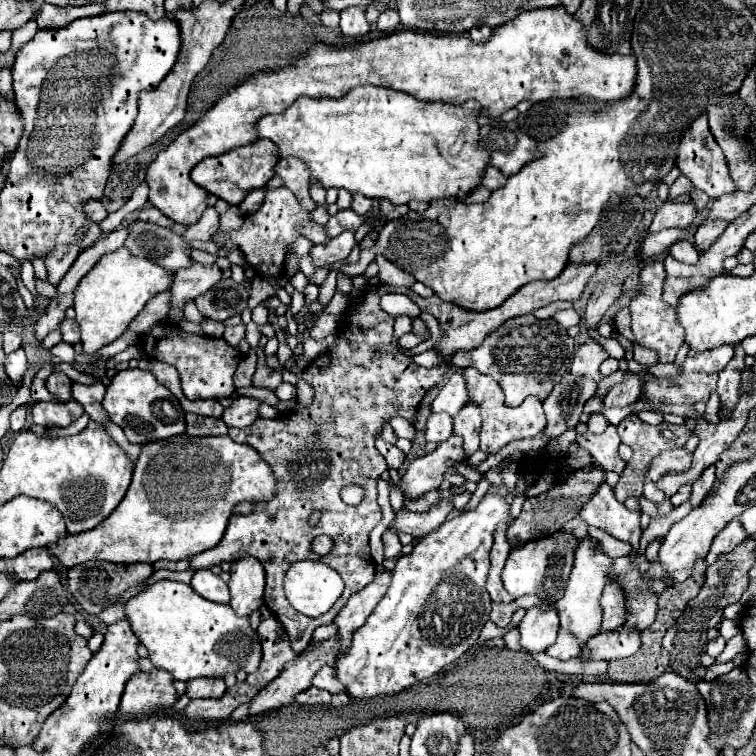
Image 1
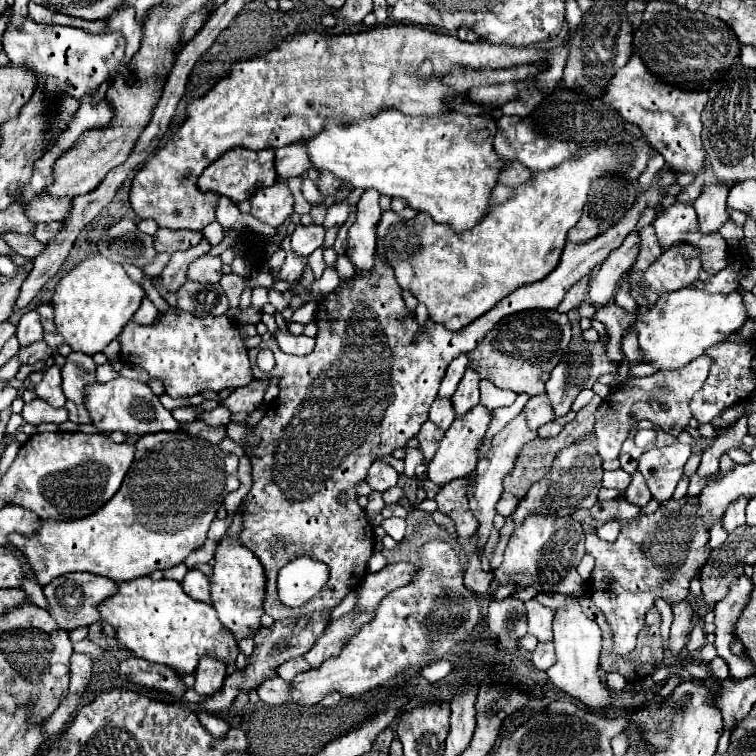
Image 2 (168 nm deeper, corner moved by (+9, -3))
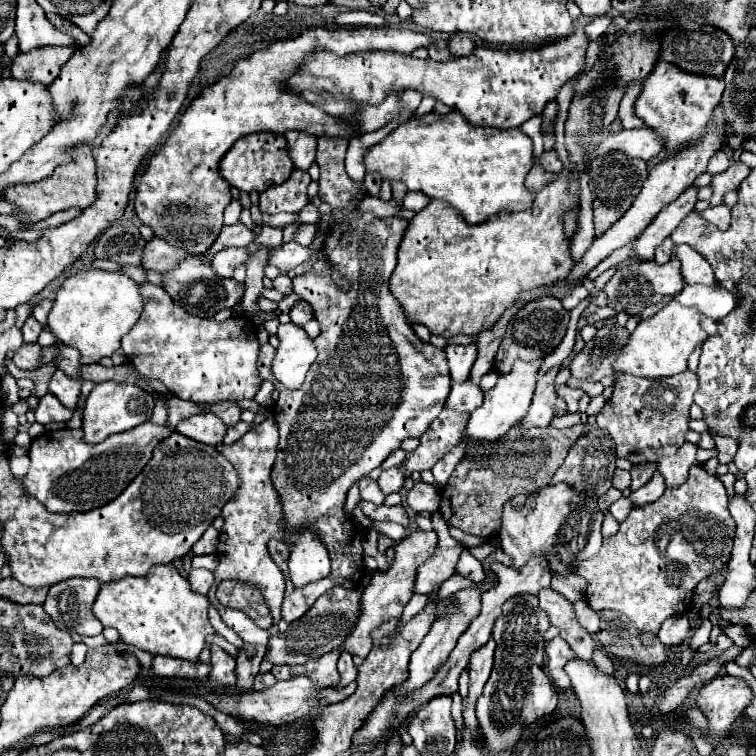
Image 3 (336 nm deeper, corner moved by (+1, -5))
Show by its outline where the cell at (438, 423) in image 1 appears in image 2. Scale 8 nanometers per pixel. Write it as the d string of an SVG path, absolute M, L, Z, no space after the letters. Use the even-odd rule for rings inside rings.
M437 398L437 400L431 404L429 420L435 422L439 428L447 430L447 428L451 426L451 422L455 420L455 408L453 408L451 398Z

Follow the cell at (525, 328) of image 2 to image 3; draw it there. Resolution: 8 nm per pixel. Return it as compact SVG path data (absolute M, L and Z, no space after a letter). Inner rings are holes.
M543 296L543 298L537 298L529 304L525 304L515 314L515 318L511 318L511 322L507 324L509 330L503 336L503 342L501 342L497 356L495 356L495 372L499 376L509 374L515 360L533 362L533 360L545 358L561 344L561 340L567 332L567 324L569 324L569 310L565 310L561 300L555 296Z

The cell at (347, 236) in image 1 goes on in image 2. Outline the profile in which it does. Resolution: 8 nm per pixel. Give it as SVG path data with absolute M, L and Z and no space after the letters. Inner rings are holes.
M291 252L287 254L287 260L285 264L281 266L279 270L279 280L285 280L285 282L295 282L297 276L301 276L305 270L305 264L303 260L295 260L295 256L291 256Z

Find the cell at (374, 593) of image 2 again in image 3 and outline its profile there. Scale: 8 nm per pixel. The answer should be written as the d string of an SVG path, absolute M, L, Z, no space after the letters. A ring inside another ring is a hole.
M433 512L431 522L433 522L435 532L441 536L439 536L439 544L437 544L435 552L423 562L423 566L419 566L419 572L415 576L413 590L419 594L431 594L431 592L439 590L439 586L449 576L455 574L455 564L463 550L461 542L449 534L447 524L439 512Z

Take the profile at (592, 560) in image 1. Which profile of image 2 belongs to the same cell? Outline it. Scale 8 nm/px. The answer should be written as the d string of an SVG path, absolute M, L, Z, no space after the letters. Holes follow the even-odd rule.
M569 602L567 610L559 610L555 620L553 620L553 642L555 642L555 654L557 654L557 664L547 670L551 682L585 704L589 710L599 710L607 712L613 706L611 692L605 684L605 678L601 678L599 672L599 652L601 652L601 630L599 626L587 618L581 612L579 602Z

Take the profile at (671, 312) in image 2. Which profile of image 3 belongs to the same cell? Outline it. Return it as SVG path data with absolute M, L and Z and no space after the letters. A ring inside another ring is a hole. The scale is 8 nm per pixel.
M673 298L653 318L639 322L627 346L623 348L623 354L619 354L619 358L613 362L613 368L617 372L643 376L643 378L675 376L687 370L689 354L709 338L709 334L701 326L701 320L703 320L703 312L697 306L683 306Z

